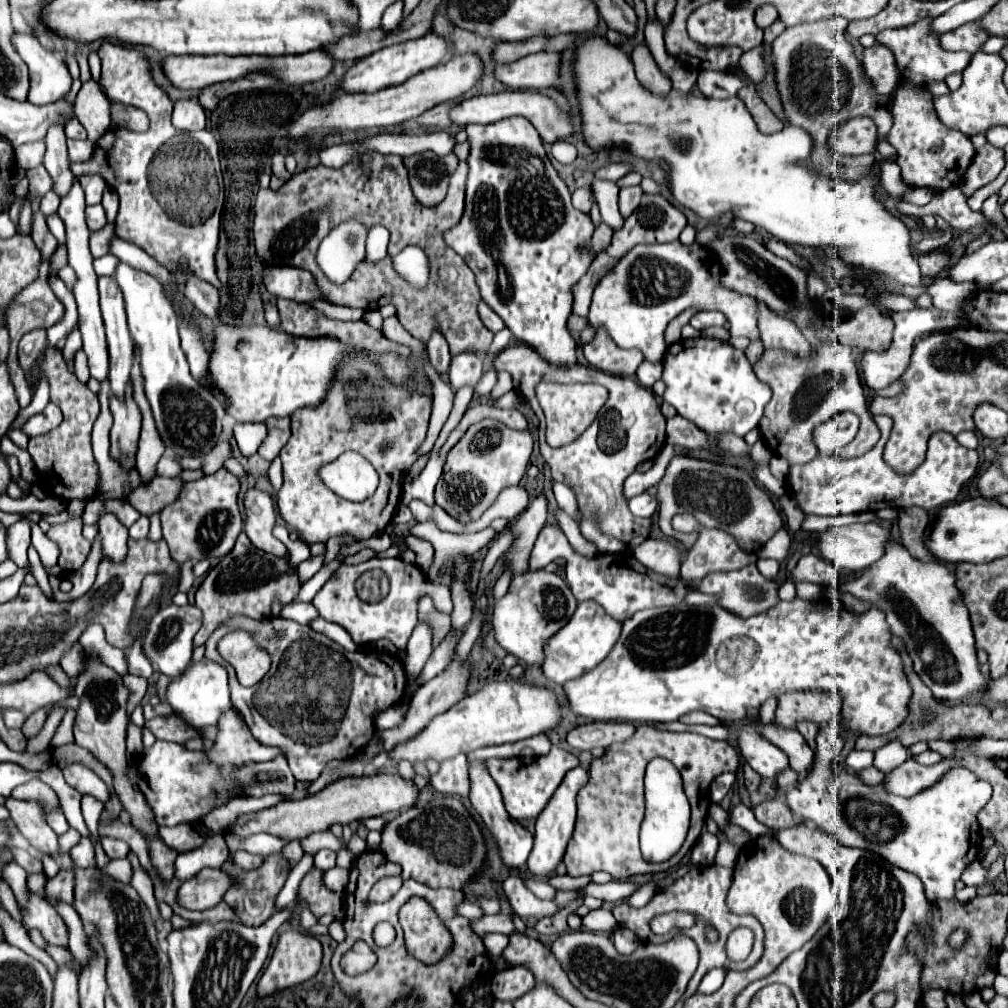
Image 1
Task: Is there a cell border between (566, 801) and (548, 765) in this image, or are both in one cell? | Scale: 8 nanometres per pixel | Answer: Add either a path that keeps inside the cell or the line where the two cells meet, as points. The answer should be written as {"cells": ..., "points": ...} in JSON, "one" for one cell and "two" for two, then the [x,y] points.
{"cells":"two","points":[[533,822],[547,808],[548,803],[555,796],[556,789],[559,789],[564,777],[572,769],[579,766]]}

